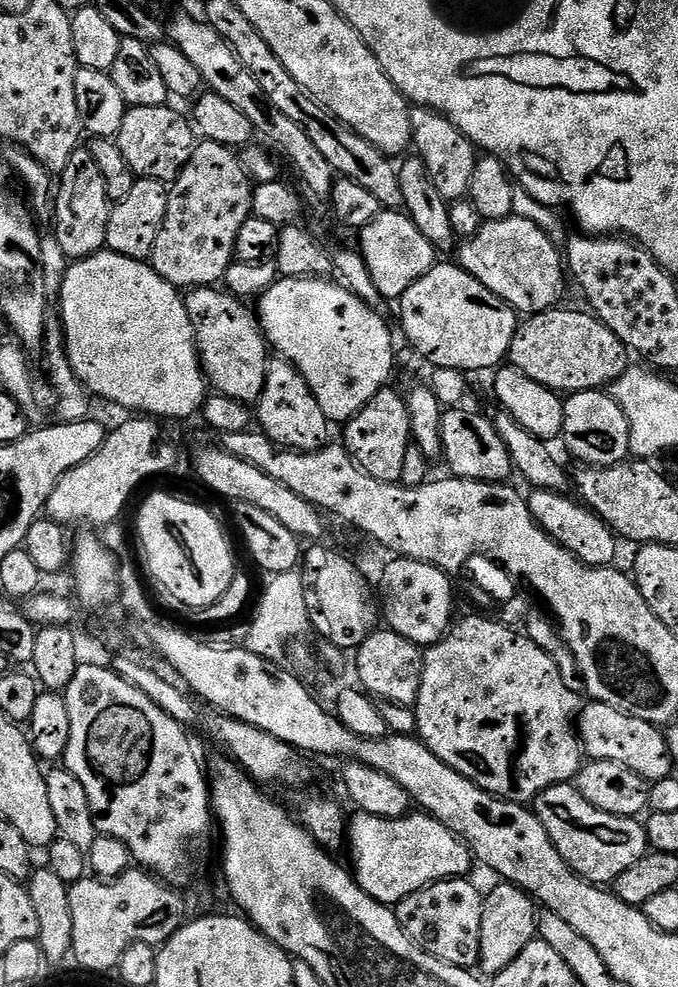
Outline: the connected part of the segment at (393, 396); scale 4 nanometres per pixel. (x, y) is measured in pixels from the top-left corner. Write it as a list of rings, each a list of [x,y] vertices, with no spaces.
[[[392,386],[384,387],[354,419],[343,425],[342,432],[344,432],[344,437],[342,437],[344,449],[351,454],[353,460],[360,465],[360,469],[363,472],[369,472],[374,478],[385,482],[400,481],[402,478],[402,462],[406,462],[406,450],[413,447],[414,444],[412,439],[412,423],[408,413],[408,401],[401,393],[399,396],[392,389]]]

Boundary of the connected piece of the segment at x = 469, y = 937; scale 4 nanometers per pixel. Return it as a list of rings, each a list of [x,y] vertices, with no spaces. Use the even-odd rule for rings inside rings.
[[[468,878],[437,880],[395,905],[402,930],[426,954],[459,968],[475,969],[480,962],[484,896]]]

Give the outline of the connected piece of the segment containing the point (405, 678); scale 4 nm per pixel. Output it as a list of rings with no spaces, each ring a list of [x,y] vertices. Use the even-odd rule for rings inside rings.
[[[377,630],[355,649],[354,656],[356,656],[356,676],[360,679],[359,687],[369,696],[380,702],[401,704],[407,708],[415,705],[418,690],[422,686],[424,669],[424,652],[419,644],[402,638],[402,634],[397,632]]]

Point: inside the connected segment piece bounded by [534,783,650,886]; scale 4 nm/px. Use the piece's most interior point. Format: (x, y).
(599, 847)

